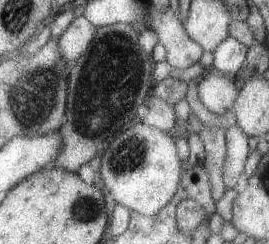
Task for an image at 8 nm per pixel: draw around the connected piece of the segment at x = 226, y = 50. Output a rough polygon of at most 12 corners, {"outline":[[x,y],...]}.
{"outline":[[229,36],[212,51],[211,66],[235,78],[247,50]]}

